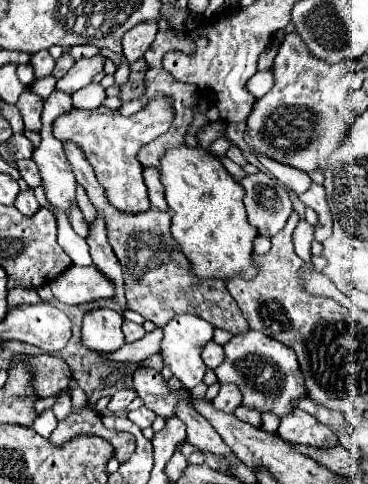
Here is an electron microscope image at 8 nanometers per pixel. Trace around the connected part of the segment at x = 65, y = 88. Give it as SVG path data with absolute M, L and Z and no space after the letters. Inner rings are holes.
M95 55L91 59L79 59L69 69L69 73L57 81L57 89L67 95L73 95L77 89L89 85L101 69L103 69L103 55Z

